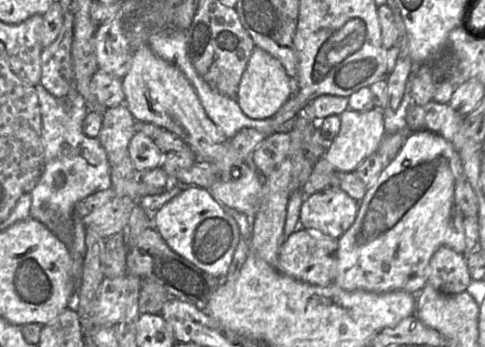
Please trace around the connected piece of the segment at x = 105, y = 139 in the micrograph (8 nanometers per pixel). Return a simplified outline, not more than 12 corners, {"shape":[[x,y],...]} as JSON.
{"shape":[[125,104],[104,111],[98,140],[111,166],[128,155],[135,122]]}

